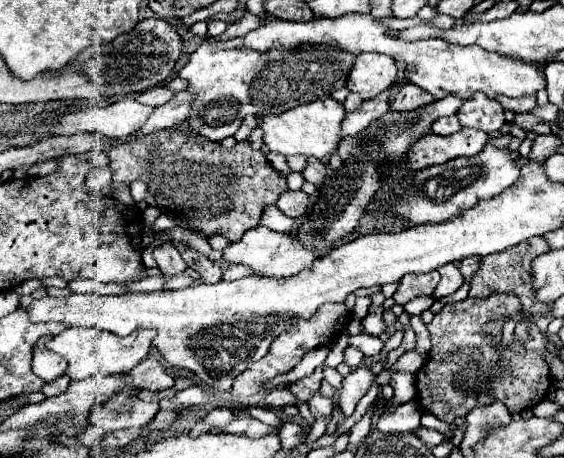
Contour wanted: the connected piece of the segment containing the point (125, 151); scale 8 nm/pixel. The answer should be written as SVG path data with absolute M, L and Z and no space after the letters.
M162 129L150 135L142 135L130 143L114 143L108 155L112 159L110 167L114 173L114 185L128 185L136 179L144 181L162 211L172 213L180 227L190 229L202 237L220 233L230 241L240 241L248 229L258 227L264 207L276 203L278 197L288 189L286 177L282 177L282 173L268 163L262 151L254 151L248 141L240 141L230 149L224 149L220 143L210 143L190 131Z

